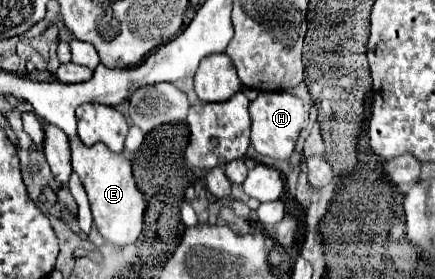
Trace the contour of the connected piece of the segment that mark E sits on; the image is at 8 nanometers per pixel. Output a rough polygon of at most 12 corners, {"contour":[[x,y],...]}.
{"contour":[[68,137],[72,169],[94,225],[112,245],[134,243],[146,201],[130,161]]}

